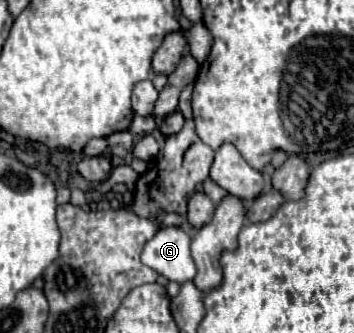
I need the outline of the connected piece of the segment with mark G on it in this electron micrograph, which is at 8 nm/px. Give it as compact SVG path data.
M160 227L144 245L142 263L180 285L196 275L196 265L190 257L190 237L180 227Z

